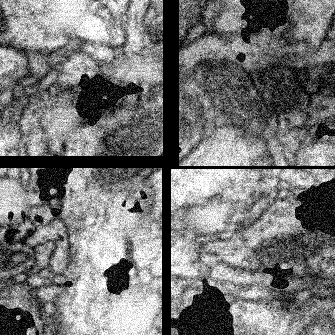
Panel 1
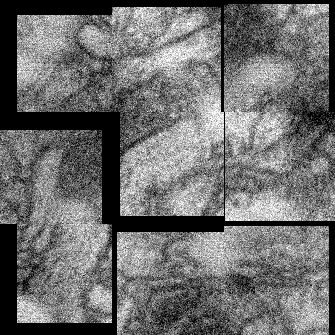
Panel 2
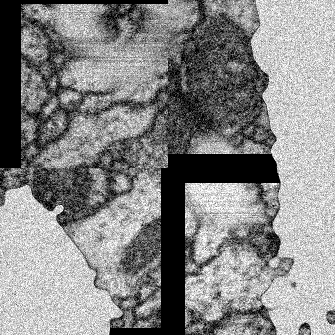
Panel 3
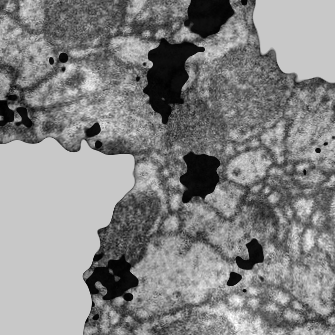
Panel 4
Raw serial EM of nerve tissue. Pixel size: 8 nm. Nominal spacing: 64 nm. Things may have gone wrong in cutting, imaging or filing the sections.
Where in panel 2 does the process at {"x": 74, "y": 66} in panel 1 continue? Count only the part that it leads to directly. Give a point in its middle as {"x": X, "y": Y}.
{"x": 67, "y": 80}

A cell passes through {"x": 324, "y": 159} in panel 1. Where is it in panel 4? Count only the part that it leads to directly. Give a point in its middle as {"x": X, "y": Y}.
{"x": 247, "y": 169}

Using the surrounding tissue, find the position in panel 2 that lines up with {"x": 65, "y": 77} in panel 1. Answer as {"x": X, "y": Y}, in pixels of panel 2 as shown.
{"x": 61, "y": 89}

